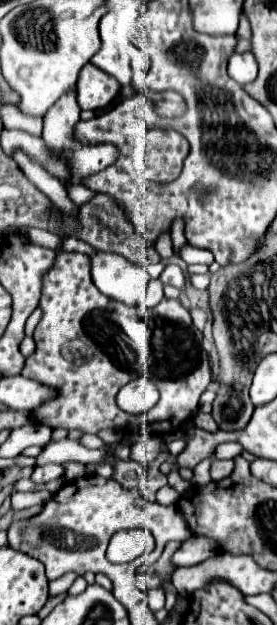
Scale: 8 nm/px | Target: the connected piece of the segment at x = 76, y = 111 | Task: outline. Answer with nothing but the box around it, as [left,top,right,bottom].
[42,90,118,184]

